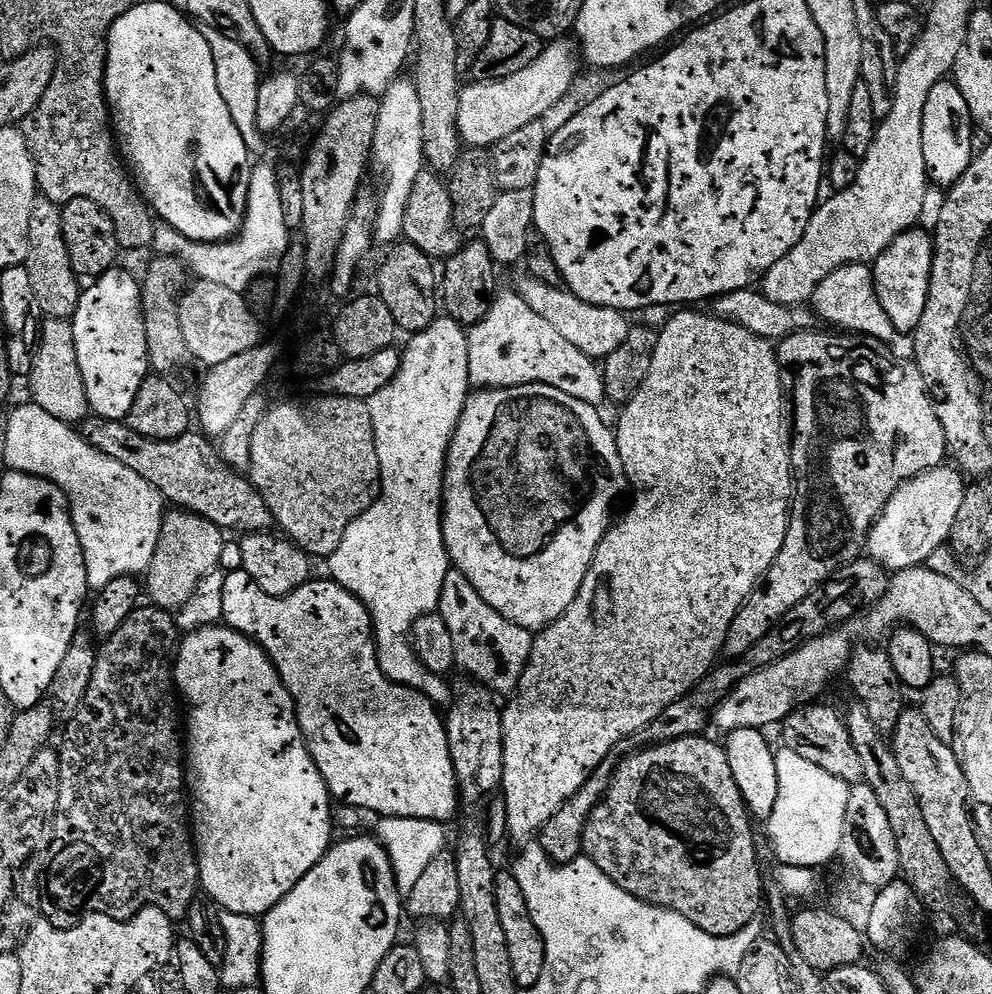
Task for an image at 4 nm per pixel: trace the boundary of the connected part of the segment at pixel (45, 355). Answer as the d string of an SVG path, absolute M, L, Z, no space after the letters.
M71 320L43 321L30 383L32 383L31 399L38 406L42 406L46 414L54 414L54 418L73 426L83 425L89 419L90 405L86 386L82 382L82 370L78 370L78 350L74 350Z

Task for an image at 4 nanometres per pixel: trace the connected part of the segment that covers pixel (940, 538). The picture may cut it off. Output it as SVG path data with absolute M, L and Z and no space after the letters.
M955 467L931 468L918 478L906 482L886 502L882 514L868 535L867 555L889 573L895 574L907 568L919 568L949 543L952 527L962 507L966 480Z

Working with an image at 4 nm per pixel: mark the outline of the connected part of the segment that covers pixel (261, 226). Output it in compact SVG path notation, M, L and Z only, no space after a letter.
M268 162L257 163L252 169L252 181L248 191L248 213L238 235L233 236L230 240L221 240L219 244L203 244L178 234L178 230L174 230L168 224L160 222L156 225L154 238L152 239L152 248L155 255L173 256L175 260L181 260L184 263L185 269L188 269L197 281L205 280L218 286L226 286L226 290L234 290L241 294L247 293L248 287L255 280L275 273L279 269L282 258L288 249L290 233L286 226L286 218L282 214L282 198L278 195L280 177L275 167L271 168L270 165L264 163Z

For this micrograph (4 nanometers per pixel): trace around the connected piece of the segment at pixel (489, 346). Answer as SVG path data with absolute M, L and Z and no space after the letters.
M515 290L501 291L492 301L490 310L482 322L471 325L468 333L468 383L473 389L487 390L490 388L513 388L523 384L545 384L554 386L554 390L562 390L562 394L570 394L570 398L578 398L591 408L599 409L605 403L604 374L601 365L590 359L578 346L570 346L546 318L534 314L530 306Z

